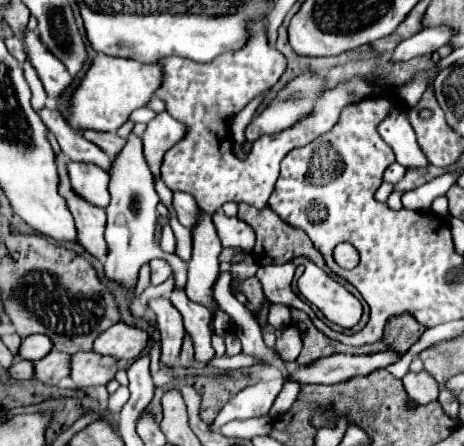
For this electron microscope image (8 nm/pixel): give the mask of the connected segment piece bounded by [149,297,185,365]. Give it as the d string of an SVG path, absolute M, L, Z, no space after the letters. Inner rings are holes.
M165 297L151 299L149 309L155 313L157 327L161 333L161 361L165 365L173 365L173 361L177 359L177 355L181 351L181 343L185 337L181 313Z

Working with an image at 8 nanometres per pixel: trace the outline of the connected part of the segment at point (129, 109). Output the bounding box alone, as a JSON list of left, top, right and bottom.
[67,53,161,133]

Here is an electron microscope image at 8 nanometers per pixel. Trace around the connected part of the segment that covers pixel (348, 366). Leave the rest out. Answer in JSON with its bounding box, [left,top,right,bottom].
[291,349,401,384]

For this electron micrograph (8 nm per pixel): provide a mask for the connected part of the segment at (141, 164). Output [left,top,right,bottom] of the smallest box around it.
[105,135,161,289]

